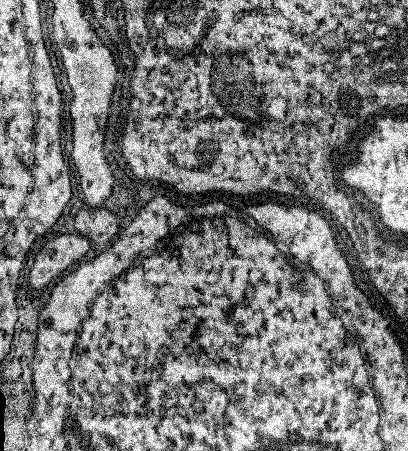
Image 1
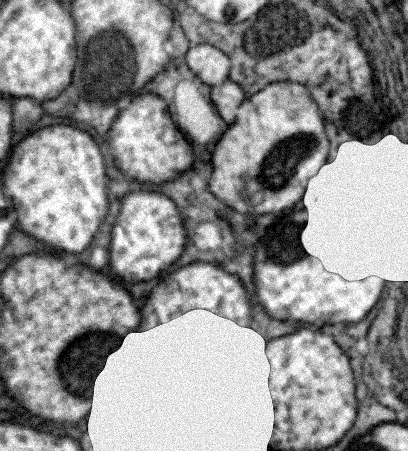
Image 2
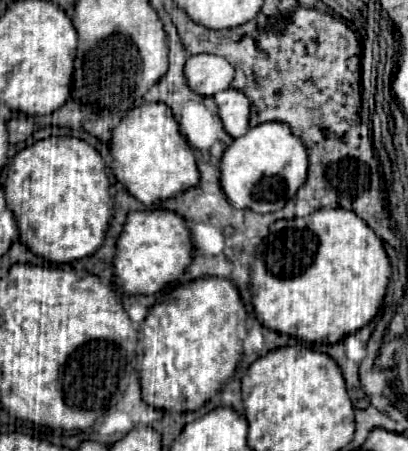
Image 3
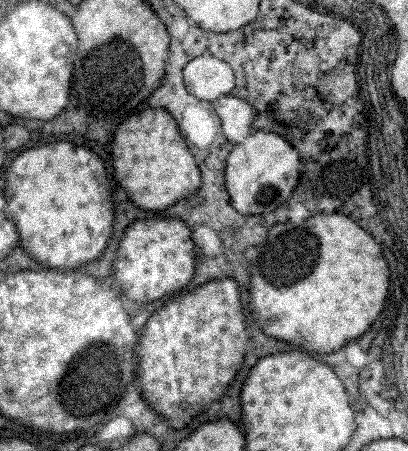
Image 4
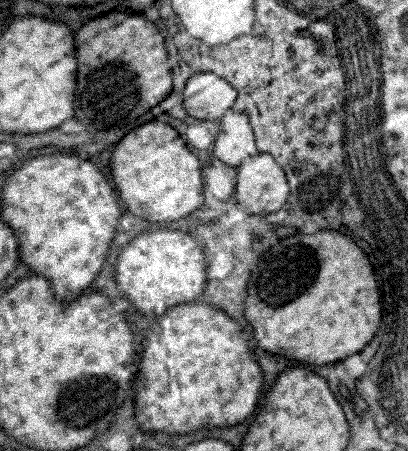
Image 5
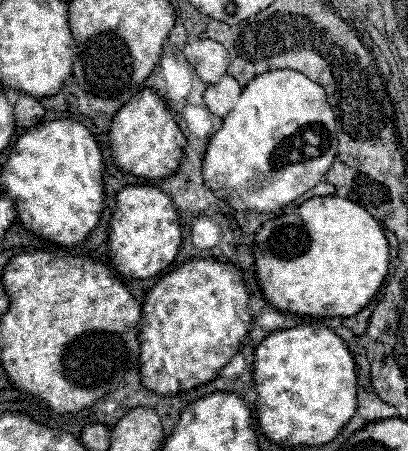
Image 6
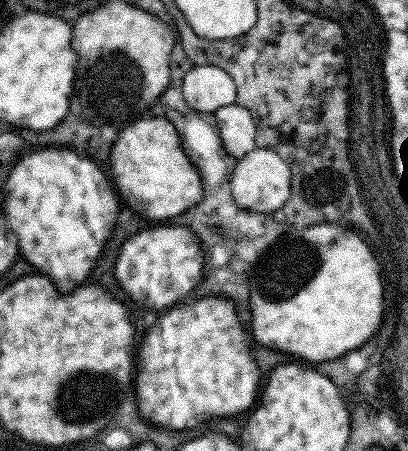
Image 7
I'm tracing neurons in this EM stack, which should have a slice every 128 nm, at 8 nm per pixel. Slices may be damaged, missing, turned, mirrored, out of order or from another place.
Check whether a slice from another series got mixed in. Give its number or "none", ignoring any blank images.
1

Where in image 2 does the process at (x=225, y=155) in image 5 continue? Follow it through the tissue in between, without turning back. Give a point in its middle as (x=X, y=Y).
(x=228, y=97)

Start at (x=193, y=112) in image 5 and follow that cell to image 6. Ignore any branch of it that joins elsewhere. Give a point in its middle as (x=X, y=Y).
(x=210, y=58)

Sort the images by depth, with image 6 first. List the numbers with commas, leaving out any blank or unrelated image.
6, 2, 3, 4, 7, 5

